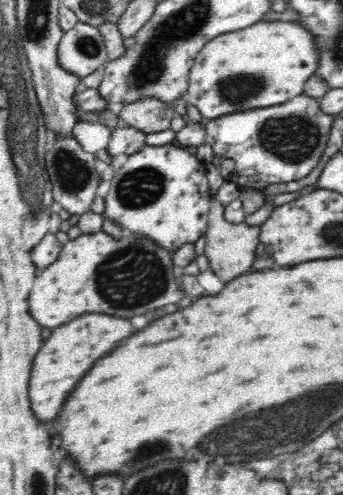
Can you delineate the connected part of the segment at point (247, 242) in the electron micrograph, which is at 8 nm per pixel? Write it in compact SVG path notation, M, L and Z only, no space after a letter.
M211 198L209 223L205 234L206 244L204 255L208 260L210 271L222 282L230 281L246 272L251 271L254 259L254 249L260 235L260 225L249 227L246 223L230 224L224 218L224 207L214 198Z

